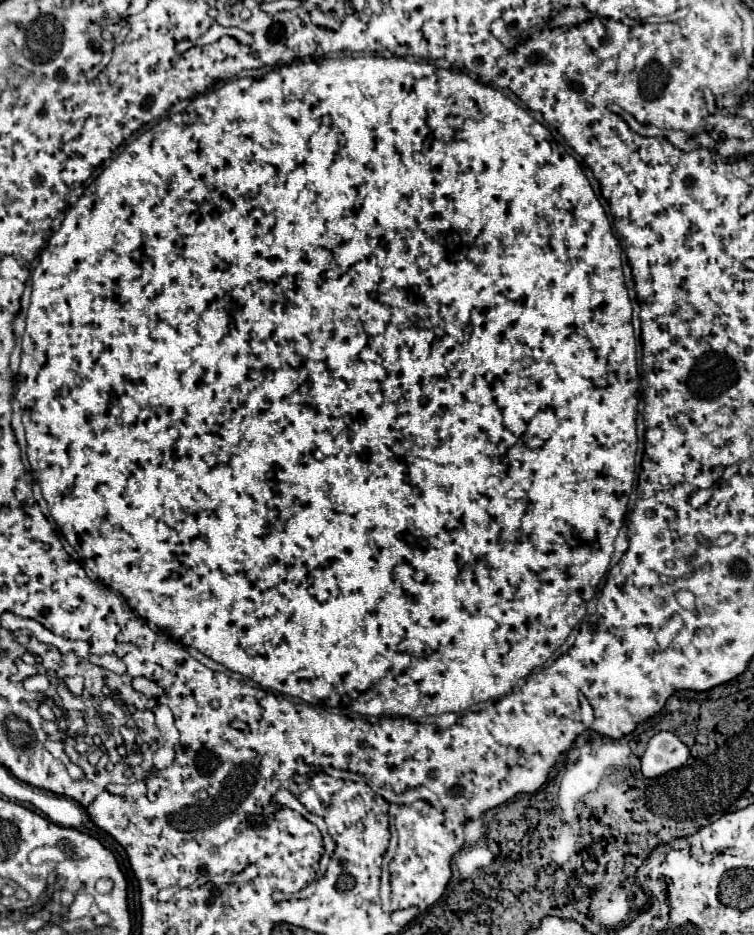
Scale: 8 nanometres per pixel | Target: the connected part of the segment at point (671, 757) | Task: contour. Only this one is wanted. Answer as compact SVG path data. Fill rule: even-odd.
M657 732L651 736L643 754L643 776L655 778L671 768L679 768L689 758L689 746L673 732Z

